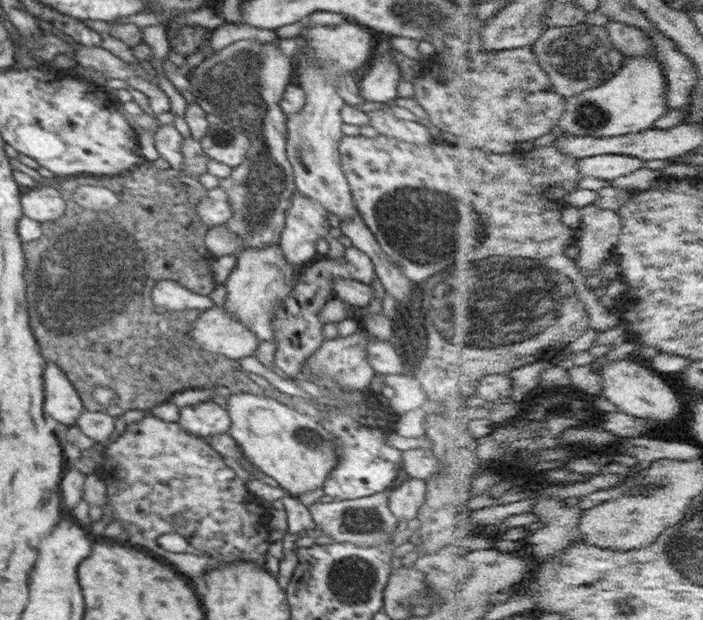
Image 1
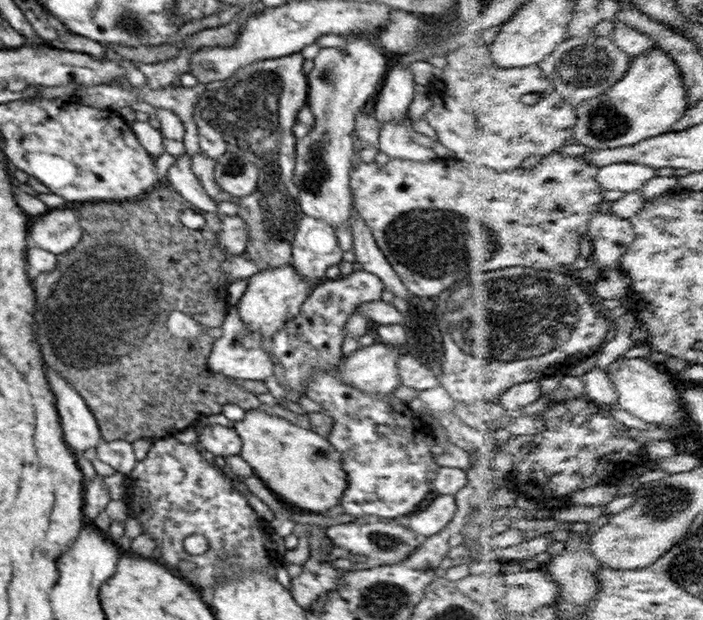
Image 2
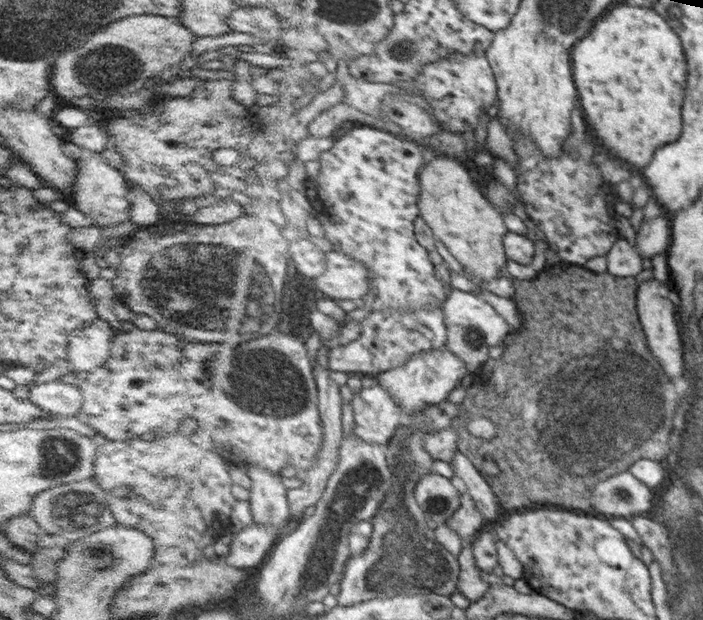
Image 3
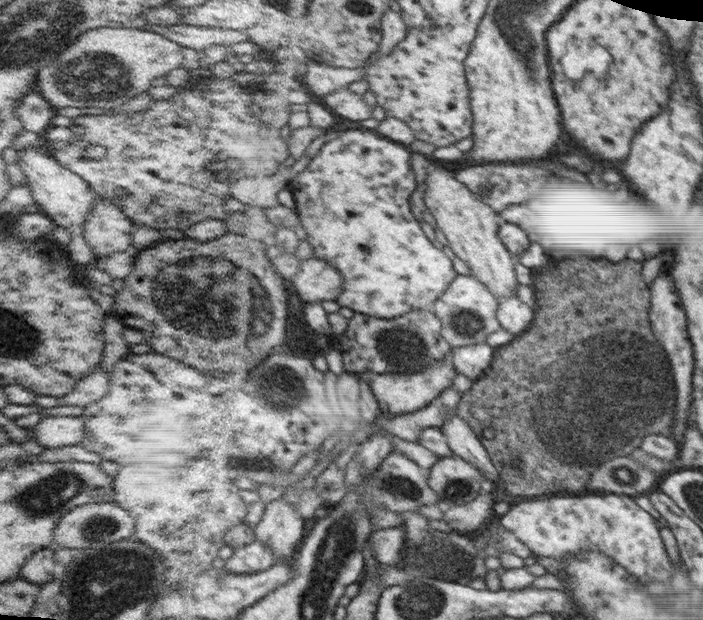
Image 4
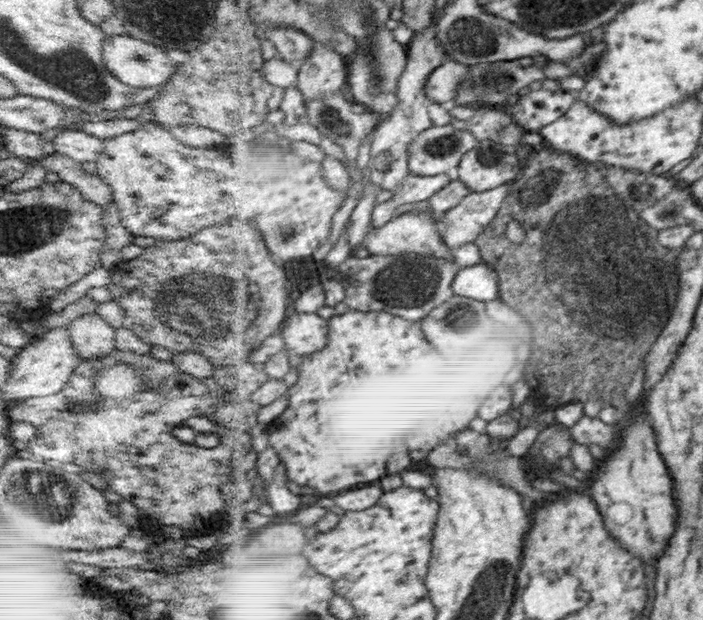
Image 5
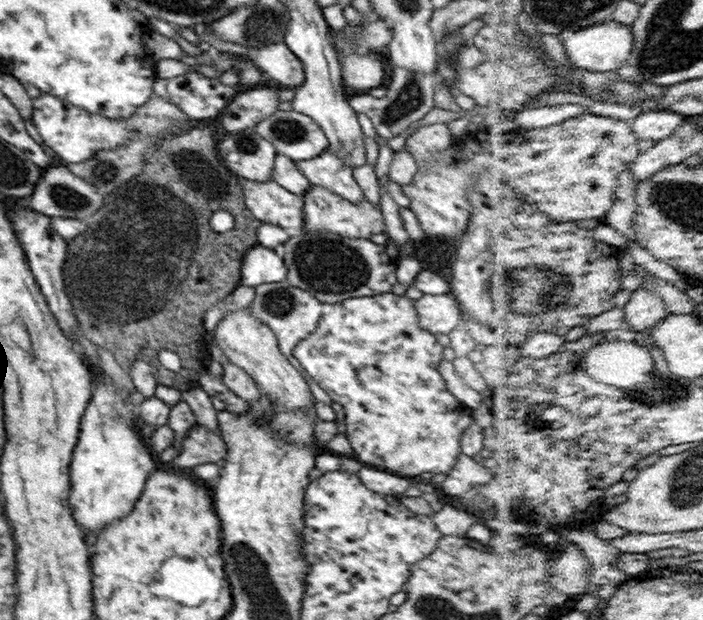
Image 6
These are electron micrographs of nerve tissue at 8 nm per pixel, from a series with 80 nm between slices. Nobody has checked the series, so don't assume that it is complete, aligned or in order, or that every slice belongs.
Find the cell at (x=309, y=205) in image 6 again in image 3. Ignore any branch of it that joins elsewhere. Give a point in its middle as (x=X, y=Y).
(x=427, y=379)

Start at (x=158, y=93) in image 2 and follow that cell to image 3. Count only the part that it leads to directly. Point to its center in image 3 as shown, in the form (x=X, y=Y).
(x=469, y=584)

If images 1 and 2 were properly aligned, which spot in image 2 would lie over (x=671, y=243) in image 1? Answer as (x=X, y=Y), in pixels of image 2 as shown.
(x=681, y=255)

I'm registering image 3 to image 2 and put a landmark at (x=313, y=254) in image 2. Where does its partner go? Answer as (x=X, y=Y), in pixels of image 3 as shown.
(x=383, y=402)

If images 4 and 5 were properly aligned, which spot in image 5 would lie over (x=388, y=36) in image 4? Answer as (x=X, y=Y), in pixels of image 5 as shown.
(x=336, y=595)

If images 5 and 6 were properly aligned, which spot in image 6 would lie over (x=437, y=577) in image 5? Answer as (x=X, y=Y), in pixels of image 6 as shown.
(x=302, y=563)

